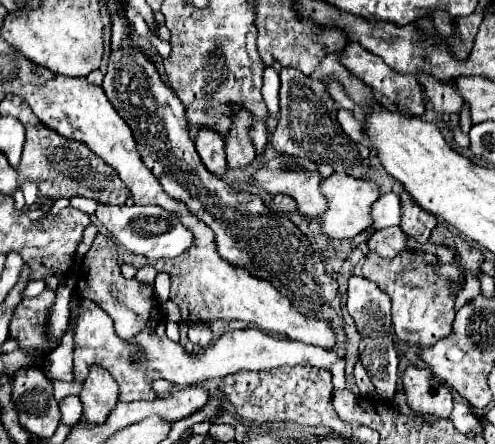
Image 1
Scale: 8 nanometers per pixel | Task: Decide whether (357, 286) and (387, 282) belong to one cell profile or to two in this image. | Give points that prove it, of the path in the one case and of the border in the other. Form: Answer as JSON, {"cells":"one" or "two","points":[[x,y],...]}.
{"cells":"two","points":[[361,275],[375,282],[378,288],[390,297],[392,326],[397,340]]}

